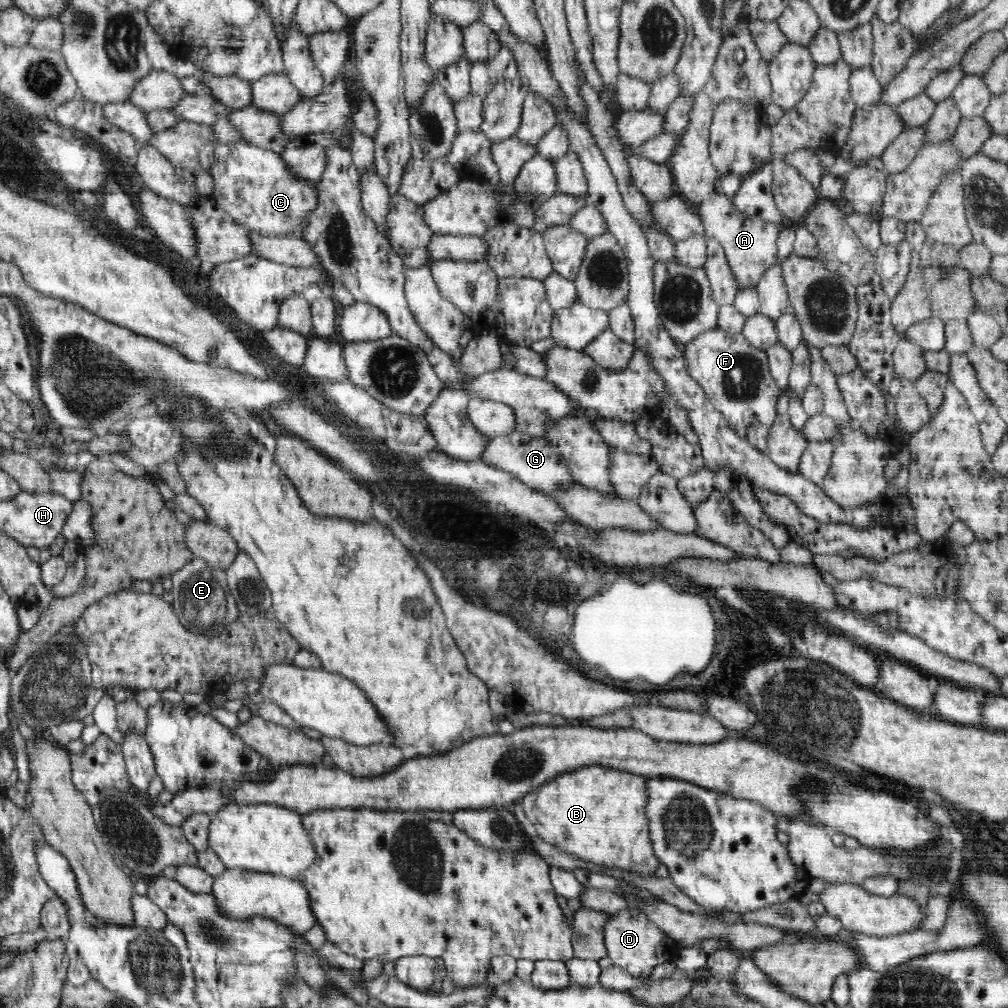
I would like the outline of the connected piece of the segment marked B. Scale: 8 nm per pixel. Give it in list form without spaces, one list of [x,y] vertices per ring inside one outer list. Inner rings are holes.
[[[602,765],[582,767],[544,782],[520,802],[538,836],[558,850],[602,868],[619,868],[642,878],[656,876],[660,859],[652,851],[649,821],[644,814],[648,791],[642,775]]]

